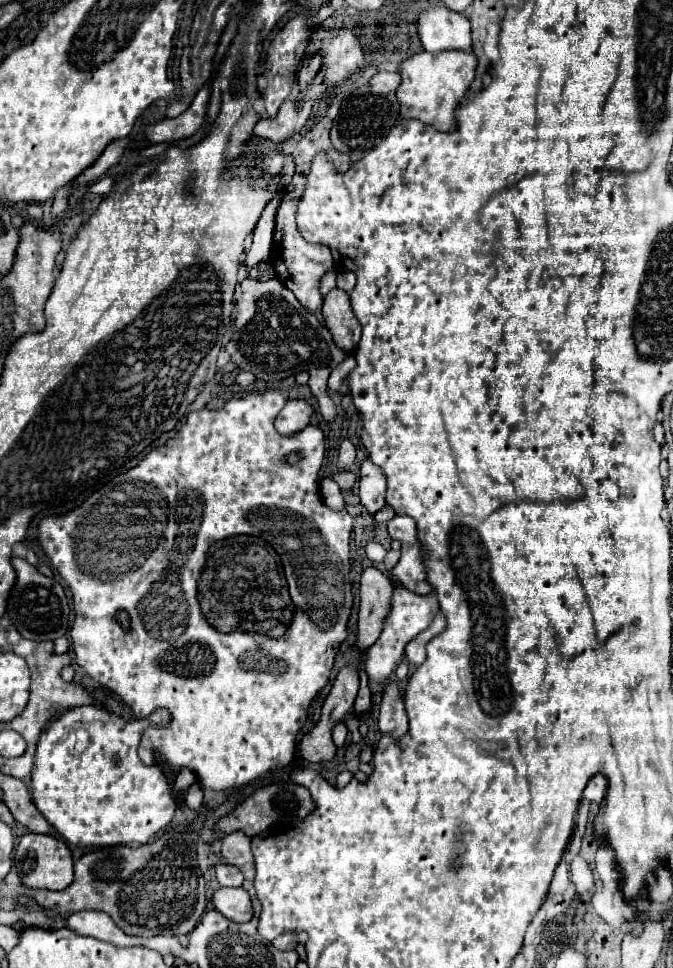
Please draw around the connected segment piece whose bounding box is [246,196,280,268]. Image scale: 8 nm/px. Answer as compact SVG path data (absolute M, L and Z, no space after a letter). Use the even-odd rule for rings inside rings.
M276 196L272 202L268 202L264 212L260 214L260 220L258 220L254 234L252 234L252 246L250 246L248 256L246 256L248 268L256 266L256 262L260 262L266 254L270 254L272 232L274 232L274 216L276 216L278 204L280 204L280 196Z

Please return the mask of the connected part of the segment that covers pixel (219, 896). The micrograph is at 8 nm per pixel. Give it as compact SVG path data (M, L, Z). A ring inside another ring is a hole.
M220 888L212 896L212 906L228 920L248 922L254 916L250 896L244 888Z

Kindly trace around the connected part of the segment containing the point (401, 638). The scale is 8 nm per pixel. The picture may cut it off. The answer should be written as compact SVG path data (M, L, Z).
M398 586L394 590L394 602L392 602L392 612L386 618L384 630L380 634L380 638L376 640L376 644L372 644L366 651L366 672L369 676L369 685L371 692L376 692L378 686L384 686L388 682L391 673L395 669L404 656L406 644L418 636L422 630L426 630L432 622L432 614L438 610L438 600L436 594L432 596L418 596L412 594L410 590L404 590L402 586Z

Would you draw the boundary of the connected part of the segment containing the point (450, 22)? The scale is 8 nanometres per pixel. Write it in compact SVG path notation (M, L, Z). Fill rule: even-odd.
M434 2L416 16L418 38L426 52L440 50L472 50L470 20Z

